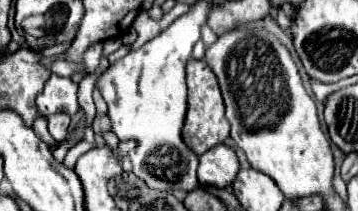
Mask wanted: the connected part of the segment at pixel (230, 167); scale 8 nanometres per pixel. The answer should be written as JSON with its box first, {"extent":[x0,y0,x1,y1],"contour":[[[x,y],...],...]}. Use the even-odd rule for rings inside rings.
{"extent":[197,145,239,189],"contour":[[[217,145],[199,157],[197,177],[199,177],[199,183],[205,187],[225,189],[233,183],[233,179],[237,177],[237,171],[239,171],[237,155],[227,145]]]}

